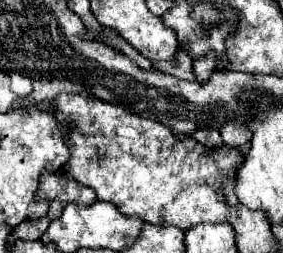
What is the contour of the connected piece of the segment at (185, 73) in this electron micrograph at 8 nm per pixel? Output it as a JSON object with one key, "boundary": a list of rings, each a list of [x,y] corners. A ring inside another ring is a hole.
{"boundary":[[[179,49],[176,54],[176,61],[151,61],[153,65],[160,71],[169,73],[179,79],[195,81],[196,77],[193,74],[192,59],[189,57],[186,49]]]}

